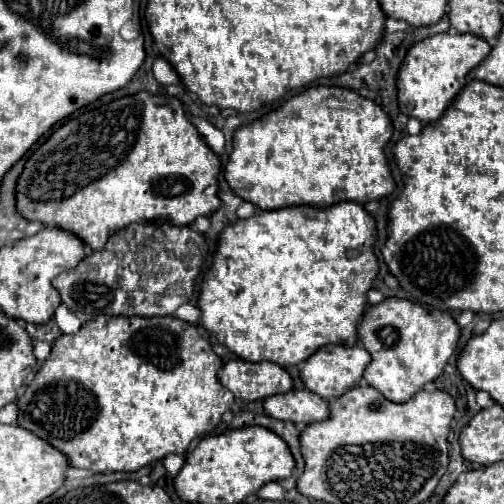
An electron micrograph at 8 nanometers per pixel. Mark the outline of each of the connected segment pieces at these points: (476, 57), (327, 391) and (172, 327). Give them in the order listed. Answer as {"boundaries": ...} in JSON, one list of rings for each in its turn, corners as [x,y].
{"boundaries":[[[[435,34],[425,38],[423,42],[409,48],[405,62],[399,70],[399,106],[401,110],[411,116],[419,118],[425,124],[439,120],[443,116],[443,108],[451,104],[455,96],[459,96],[461,88],[467,86],[471,70],[487,58],[491,52],[491,44],[475,34]]],[[[327,344],[323,348],[319,348],[319,352],[315,352],[303,366],[301,370],[301,378],[305,382],[305,386],[319,394],[325,400],[337,400],[341,396],[341,392],[347,392],[349,388],[357,386],[359,380],[363,378],[363,372],[367,368],[367,364],[371,362],[369,352],[363,346],[343,346],[343,344]]],[[[97,316],[95,320],[81,326],[77,334],[63,334],[53,342],[51,356],[47,362],[37,370],[35,378],[27,384],[25,394],[19,396],[19,420],[17,424],[31,430],[39,438],[47,440],[55,448],[59,448],[69,458],[69,466],[75,468],[87,468],[91,472],[135,472],[141,470],[147,464],[153,464],[157,460],[163,460],[167,454],[187,454],[193,440],[211,434],[221,422],[223,414],[231,410],[235,404],[231,392],[219,384],[219,368],[223,368],[223,360],[213,352],[213,344],[207,336],[203,336],[203,330],[195,324],[189,324],[185,320],[179,320],[175,316],[159,316],[159,318],[141,318],[141,316]]]]}

